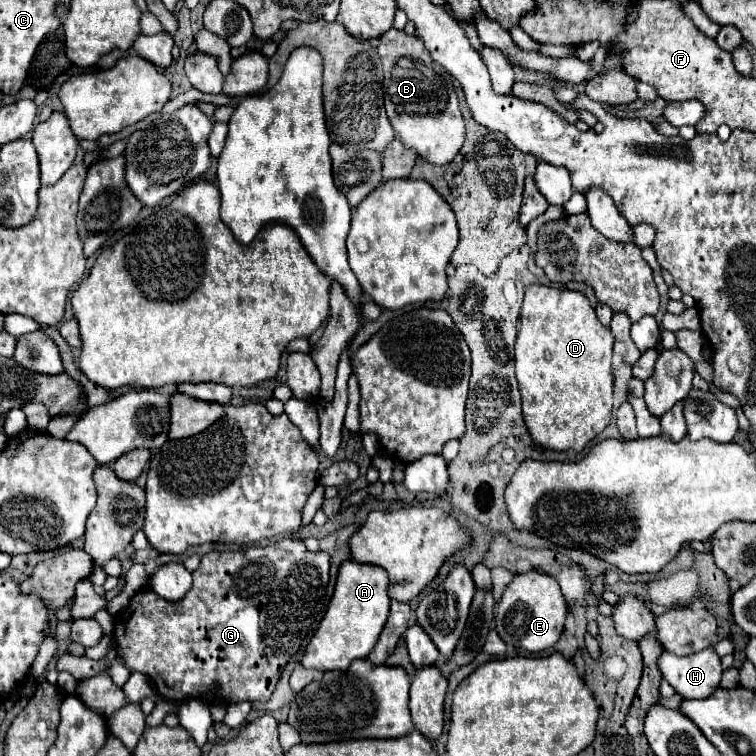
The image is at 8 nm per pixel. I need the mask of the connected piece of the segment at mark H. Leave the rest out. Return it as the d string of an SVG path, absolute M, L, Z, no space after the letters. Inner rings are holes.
M714 648L694 652L688 656L676 656L662 652L658 658L662 678L684 698L706 698L720 684L722 668Z

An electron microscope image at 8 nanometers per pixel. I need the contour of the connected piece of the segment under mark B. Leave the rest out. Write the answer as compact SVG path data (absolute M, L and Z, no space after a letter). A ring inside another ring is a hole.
M390 28L386 34L378 38L378 54L380 64L384 68L384 108L388 114L388 120L394 128L394 134L402 144L408 148L416 148L416 154L426 158L430 164L444 166L452 162L452 158L458 154L464 142L464 120L458 108L458 98L454 90L452 76L432 60L428 48L418 40L418 36L408 36L404 30Z

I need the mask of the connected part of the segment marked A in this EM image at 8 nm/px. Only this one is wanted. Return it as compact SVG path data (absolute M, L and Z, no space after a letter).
M346 560L340 566L328 612L324 614L314 638L304 652L302 666L318 670L346 670L352 660L368 656L374 650L374 644L378 642L378 636L386 624L388 608L390 596L386 570L372 564Z

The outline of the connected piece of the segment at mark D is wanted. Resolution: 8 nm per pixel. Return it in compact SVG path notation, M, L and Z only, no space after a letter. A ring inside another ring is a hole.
M534 284L526 288L516 338L516 378L522 394L524 424L532 440L550 450L584 450L612 416L612 332L604 328L582 292Z

